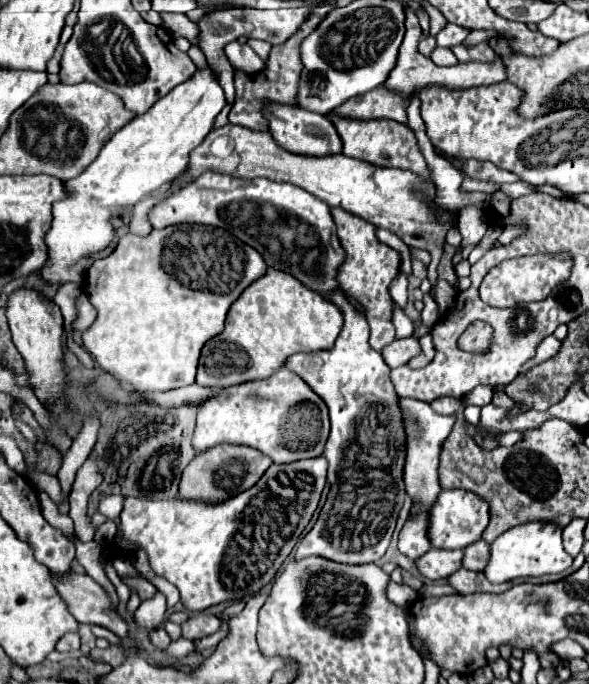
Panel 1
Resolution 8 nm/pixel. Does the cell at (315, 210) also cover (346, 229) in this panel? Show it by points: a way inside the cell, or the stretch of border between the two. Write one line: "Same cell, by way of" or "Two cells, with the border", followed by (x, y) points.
Two cells, with the border (331, 207), (331, 213), (336, 225), (337, 239), (343, 248), (343, 253), (345, 253), (345, 259), (343, 259), (342, 265), (338, 268)

